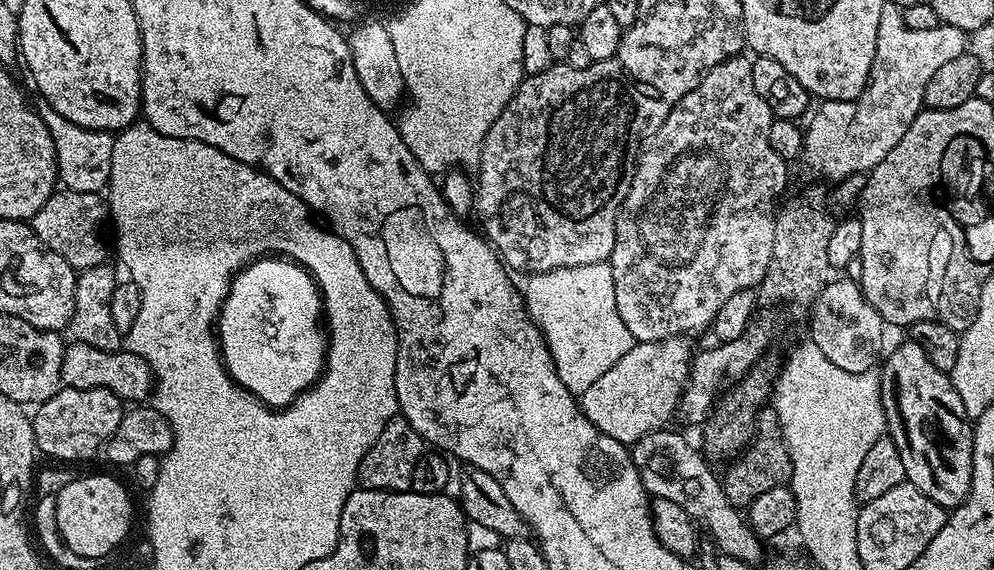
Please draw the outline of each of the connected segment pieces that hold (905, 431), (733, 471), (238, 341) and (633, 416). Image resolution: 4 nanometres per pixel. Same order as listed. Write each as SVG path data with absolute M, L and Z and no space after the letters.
M905 342L887 356L888 353L878 372L880 393L888 423L887 435L892 437L894 446L898 446L902 466L906 466L904 479L918 486L918 490L938 502L938 506L954 509L972 489L973 421L966 414L966 406L962 406L962 398L958 398L958 390L954 390L951 375L938 370L938 366L926 358L922 346Z
M765 406L759 411L755 423L755 436L747 448L727 465L728 473L723 473L724 493L731 504L744 510L766 490L787 485L792 479L792 459L788 444L784 441L784 431L778 422L775 407Z
M261 258L241 268L233 275L232 285L228 288L228 297L224 299L224 304L218 313L218 347L228 374L236 383L241 384L247 392L254 393L269 408L279 410L288 407L296 397L308 391L320 379L326 363L326 332L322 327L322 297L312 275L301 264L295 264L293 260L287 258Z
M682 336L658 342L636 342L611 366L606 374L585 392L579 393L578 403L584 417L602 434L610 434L618 442L629 446L646 434L659 432L680 407L680 395L688 385L694 348Z

